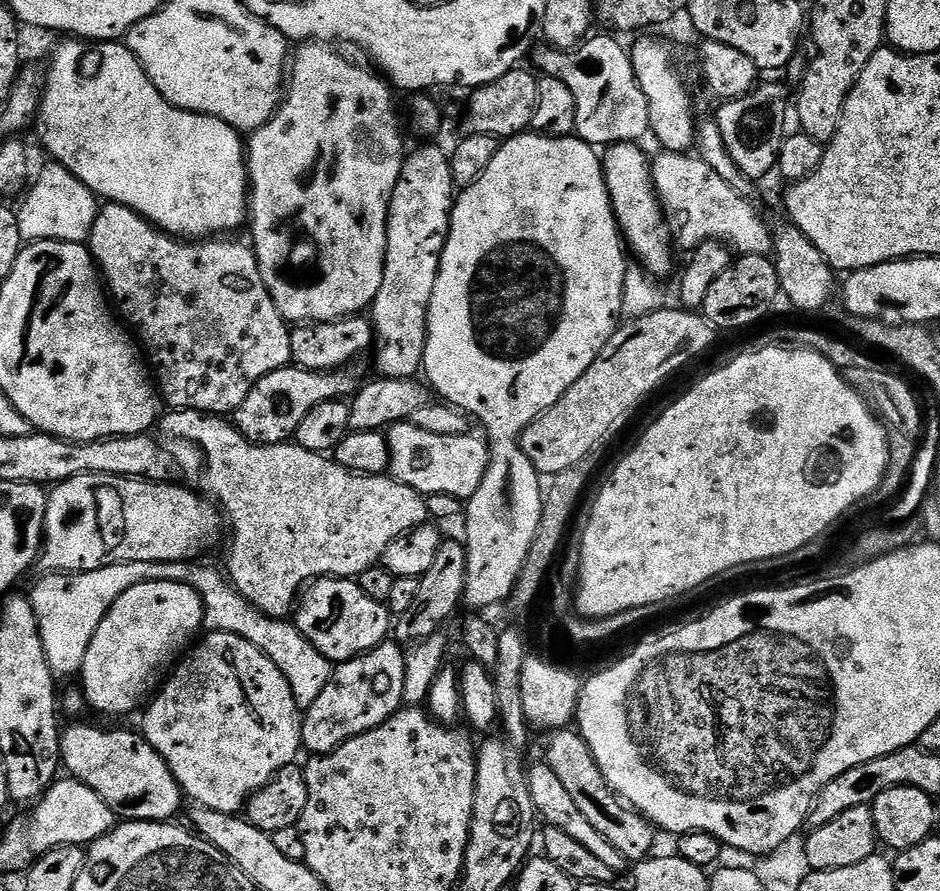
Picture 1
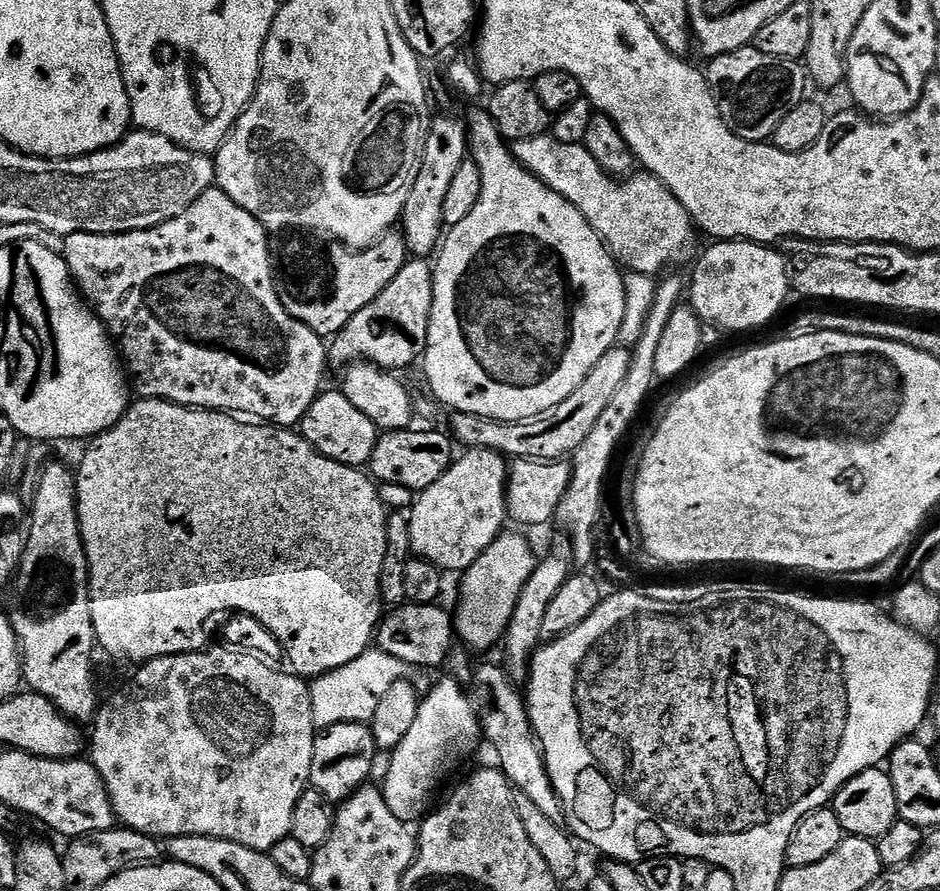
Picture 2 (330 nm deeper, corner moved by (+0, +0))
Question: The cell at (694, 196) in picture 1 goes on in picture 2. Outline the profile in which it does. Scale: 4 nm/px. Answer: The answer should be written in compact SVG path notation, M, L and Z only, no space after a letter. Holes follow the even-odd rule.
M550 134L515 141L511 150L523 168L530 170L543 184L550 186L550 190L562 194L566 202L576 207L578 214L582 214L582 218L586 218L586 222L590 222L590 226L600 235L617 264L627 271L655 277L656 272L663 273L668 270L663 268L668 268L671 264L684 264L697 255L698 229L692 222L692 216L686 210L686 206L678 202L676 195L651 172L640 170L640 173L637 171L617 179L613 173L602 170L602 166L594 162L594 154L590 154L590 150L586 150L583 144L563 144Z

